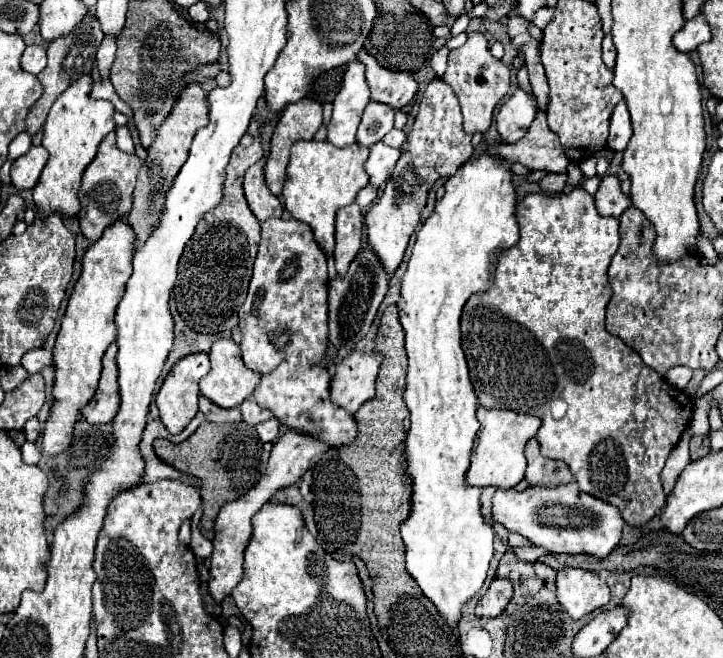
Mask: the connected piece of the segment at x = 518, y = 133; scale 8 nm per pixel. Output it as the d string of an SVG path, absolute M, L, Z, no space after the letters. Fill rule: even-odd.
M519 86L511 94L511 98L503 102L503 106L499 108L499 114L495 118L501 138L507 144L521 140L523 134L529 130L531 122L535 120L537 112L539 112L539 106L537 106L533 92Z

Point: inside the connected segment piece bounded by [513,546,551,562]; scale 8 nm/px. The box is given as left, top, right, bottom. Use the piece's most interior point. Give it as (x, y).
(533, 553)

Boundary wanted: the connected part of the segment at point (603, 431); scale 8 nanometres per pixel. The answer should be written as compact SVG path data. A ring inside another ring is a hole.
M577 186L573 192L569 194L527 194L519 206L517 206L517 220L521 226L521 238L515 246L511 246L511 250L503 250L499 254L499 262L495 268L495 280L493 286L487 292L477 292L473 294L465 308L463 308L463 316L461 316L461 334L463 334L463 352L467 354L467 364L469 364L469 374L471 374L471 382L475 382L475 394L479 394L479 402L485 408L507 408L507 410L515 410L515 412L523 412L523 414L531 414L543 420L543 426L537 432L537 440L541 444L541 454L545 458L551 460L563 460L577 484L579 490L611 504L617 506L621 510L623 520L633 526L633 528L641 528L645 526L653 516L657 516L663 508L665 508L665 494L659 482L659 474L663 470L663 464L669 456L669 452L673 450L673 446L679 442L681 432L689 426L691 416L693 416L693 400L679 388L667 384L667 380L657 374L655 370L651 370L641 358L639 354L635 354L635 350L627 348L627 344L609 334L605 330L605 306L611 298L611 286L609 286L609 278L607 278L607 268L611 258L615 256L617 248L619 248L619 220L617 218L605 218L599 216L593 204L593 196L587 194L581 186Z

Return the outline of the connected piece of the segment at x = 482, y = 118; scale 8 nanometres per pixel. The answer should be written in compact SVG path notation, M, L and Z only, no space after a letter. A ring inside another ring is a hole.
M481 32L469 34L467 42L461 48L455 48L449 52L449 66L441 80L445 80L459 98L465 132L467 134L487 132L487 128L493 120L493 110L495 110L497 102L509 90L509 68L501 60L491 56L487 40Z

